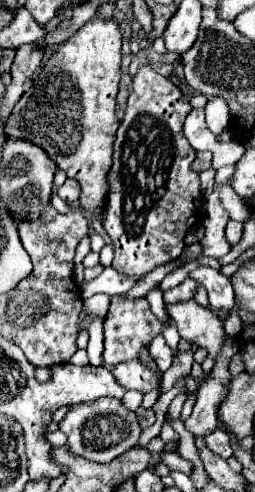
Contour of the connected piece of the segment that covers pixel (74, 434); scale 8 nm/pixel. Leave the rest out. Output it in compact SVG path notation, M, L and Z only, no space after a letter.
M101 398L89 404L73 404L67 412L67 416L61 420L59 430L67 436L67 448L85 460L93 462L111 462L119 454L127 452L135 446L141 428L137 422L135 412L127 410L121 400L117 398Z

